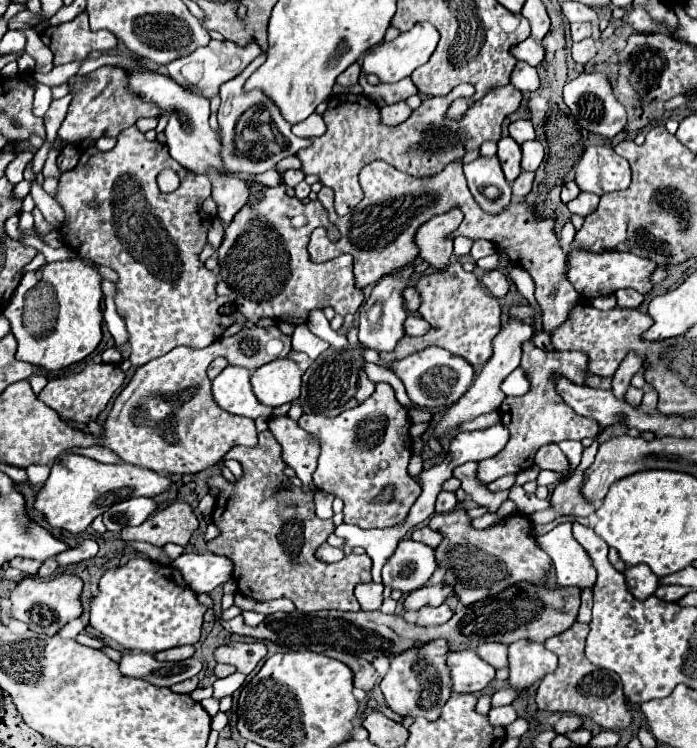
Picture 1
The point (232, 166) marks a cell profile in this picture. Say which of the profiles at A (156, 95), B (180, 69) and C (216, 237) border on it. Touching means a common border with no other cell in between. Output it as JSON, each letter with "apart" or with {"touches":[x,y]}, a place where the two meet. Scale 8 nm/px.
{"A":{"touches":[220,156]},"B":{"touches":[239,73]},"C":"apart"}

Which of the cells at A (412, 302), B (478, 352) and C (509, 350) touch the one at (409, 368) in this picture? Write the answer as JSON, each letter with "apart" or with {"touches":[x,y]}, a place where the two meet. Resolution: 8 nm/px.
{"A":"apart","B":{"touches":[441,348]},"C":{"touches":[464,392]}}

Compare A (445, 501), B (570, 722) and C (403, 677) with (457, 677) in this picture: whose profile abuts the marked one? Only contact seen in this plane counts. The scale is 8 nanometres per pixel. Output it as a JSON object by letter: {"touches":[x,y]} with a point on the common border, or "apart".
{"A":"apart","B":"apart","C":{"touches":[448,672]}}

